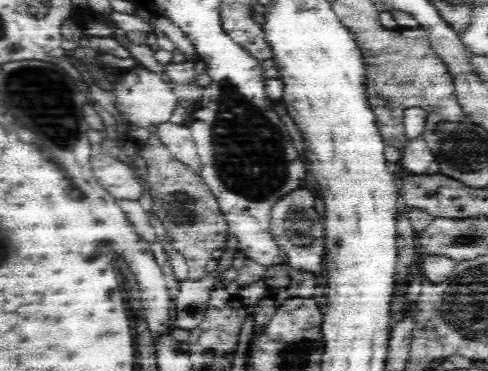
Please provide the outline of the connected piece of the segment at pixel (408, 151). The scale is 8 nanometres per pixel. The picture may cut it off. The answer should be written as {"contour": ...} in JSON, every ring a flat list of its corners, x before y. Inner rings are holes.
{"contour":[[424,136,408,142,408,146,402,150,402,168,410,174,428,174,428,176,436,176,440,174,440,164,438,160,430,154]]}

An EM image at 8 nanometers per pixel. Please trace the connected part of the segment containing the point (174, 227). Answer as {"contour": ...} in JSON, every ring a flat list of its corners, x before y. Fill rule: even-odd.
{"contour":[[154,136,150,144,142,146,140,154,144,164,144,180,152,188,152,210,162,222,172,246,184,256,188,264,188,280,200,280,208,274,208,262,214,260,210,254,216,248,226,248,228,222,224,212,220,210,212,190,204,184,204,178,176,160,158,136]]}

